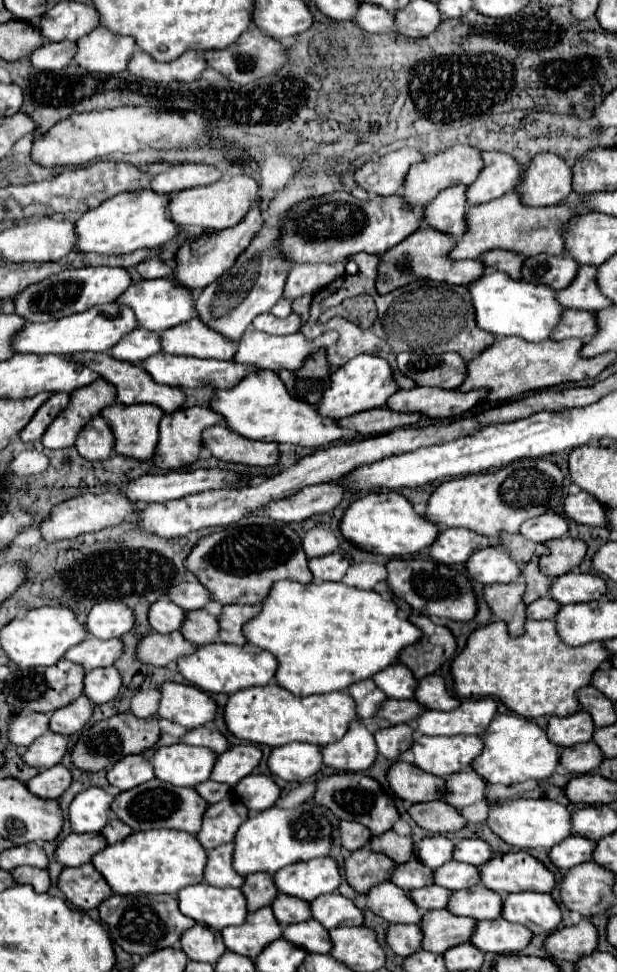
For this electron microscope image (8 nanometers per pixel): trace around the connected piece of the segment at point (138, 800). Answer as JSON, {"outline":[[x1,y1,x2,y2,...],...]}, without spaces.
{"outline":[[152,779,134,789,118,793,114,797,112,811,116,813,116,817,120,821,130,825,134,831,166,827,166,829,178,829,178,831,196,835,202,825,202,813,206,811,206,805,208,803,202,801,202,797,198,797,198,793,194,793,194,789,190,789,190,787,180,789,174,785,166,785,164,781]]}

